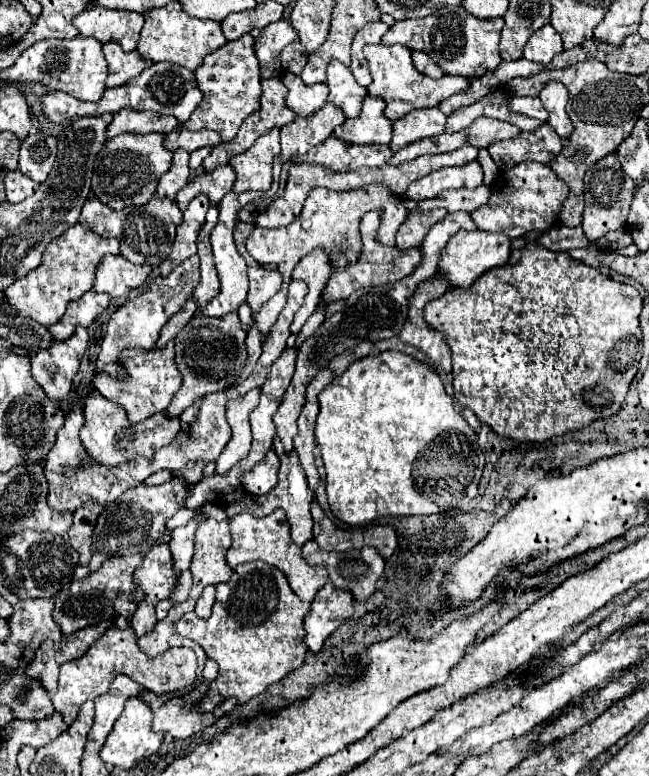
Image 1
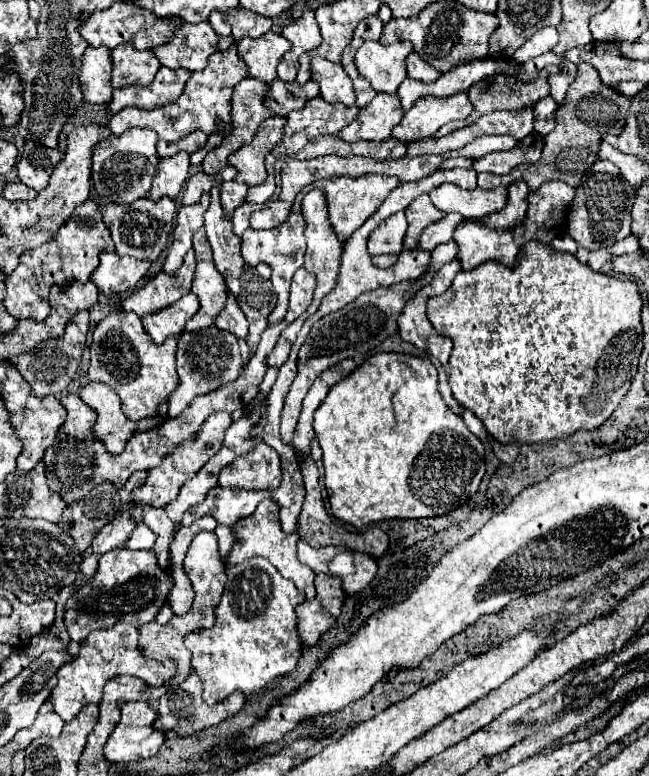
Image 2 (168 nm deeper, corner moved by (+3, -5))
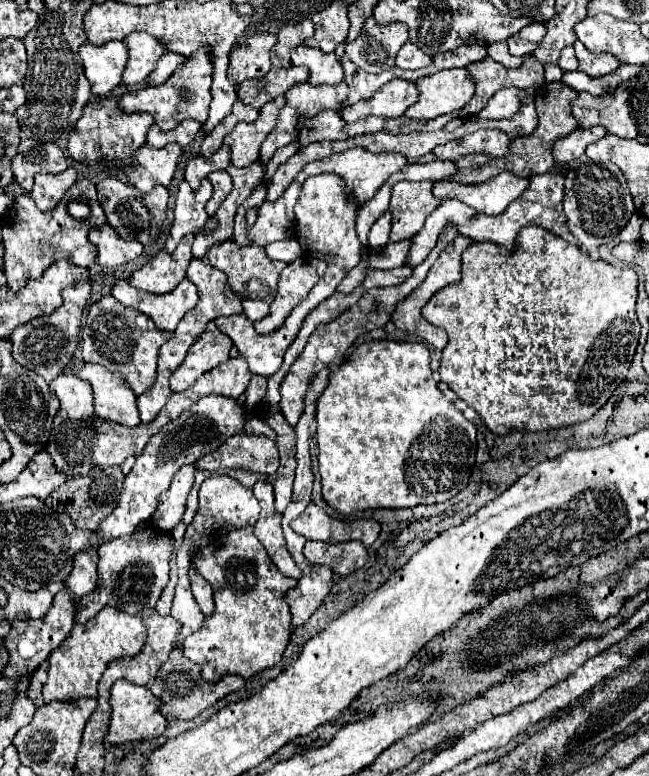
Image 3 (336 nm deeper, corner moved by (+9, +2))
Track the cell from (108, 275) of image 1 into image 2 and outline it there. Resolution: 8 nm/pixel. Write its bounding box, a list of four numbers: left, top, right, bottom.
[91,252,151,294]

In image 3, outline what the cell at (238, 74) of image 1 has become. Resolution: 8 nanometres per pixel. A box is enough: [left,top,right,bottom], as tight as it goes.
[119,49,213,131]

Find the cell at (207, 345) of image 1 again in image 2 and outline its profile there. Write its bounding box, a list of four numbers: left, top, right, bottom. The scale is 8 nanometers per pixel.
[169,326,243,416]

